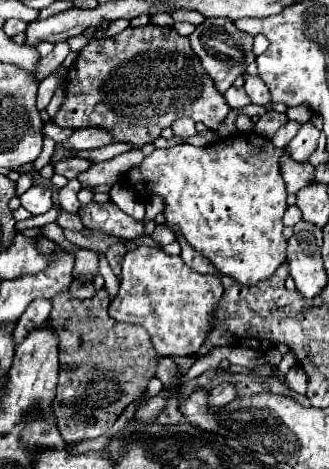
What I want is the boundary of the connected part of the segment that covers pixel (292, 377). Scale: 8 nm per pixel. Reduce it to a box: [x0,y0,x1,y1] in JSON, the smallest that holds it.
[287,365,307,393]

